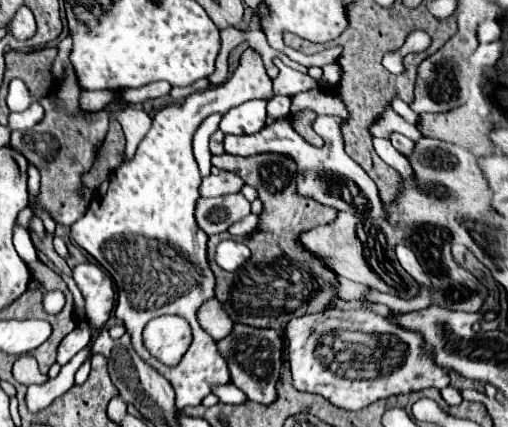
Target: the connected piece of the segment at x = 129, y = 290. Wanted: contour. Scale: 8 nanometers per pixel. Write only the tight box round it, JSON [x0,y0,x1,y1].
[71,50,273,410]

